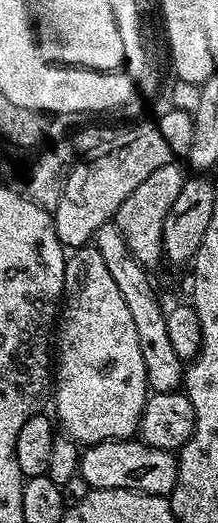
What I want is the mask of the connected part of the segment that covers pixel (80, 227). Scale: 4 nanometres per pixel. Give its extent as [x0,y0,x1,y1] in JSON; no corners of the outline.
[52,110,194,250]

